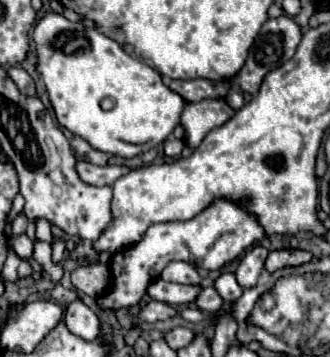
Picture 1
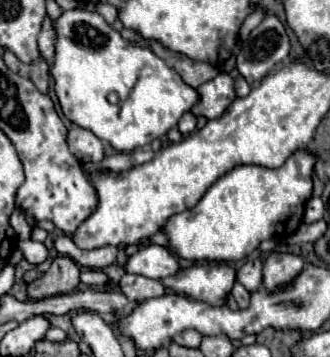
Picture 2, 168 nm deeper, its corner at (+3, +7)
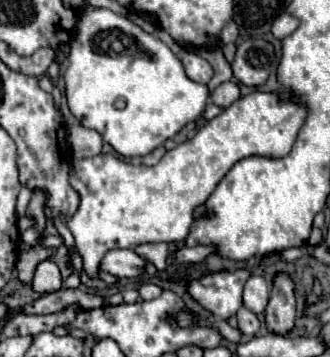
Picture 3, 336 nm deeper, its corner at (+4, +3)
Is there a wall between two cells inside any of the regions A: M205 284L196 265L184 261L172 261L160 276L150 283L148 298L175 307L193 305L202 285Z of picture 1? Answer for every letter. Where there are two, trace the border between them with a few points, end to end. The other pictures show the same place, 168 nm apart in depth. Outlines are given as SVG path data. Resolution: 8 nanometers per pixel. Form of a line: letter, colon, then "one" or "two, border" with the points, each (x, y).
A: two, border (159, 277), (176, 283), (201, 286)

